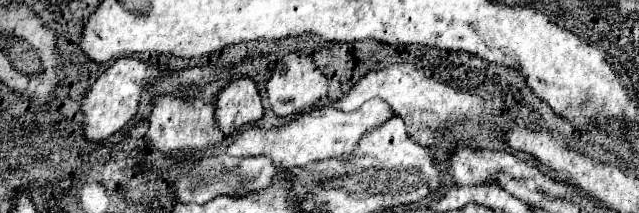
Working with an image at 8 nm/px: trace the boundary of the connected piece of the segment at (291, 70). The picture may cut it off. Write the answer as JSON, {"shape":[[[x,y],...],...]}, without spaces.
{"shape":[[[290,53],[284,57],[282,65],[278,65],[272,71],[270,81],[266,83],[268,99],[272,105],[272,111],[278,117],[288,117],[290,113],[306,113],[310,111],[318,101],[322,101],[328,93],[328,79],[316,69],[312,63],[312,55],[308,53]]]}

